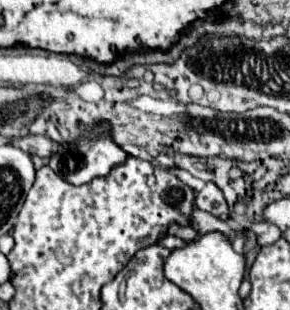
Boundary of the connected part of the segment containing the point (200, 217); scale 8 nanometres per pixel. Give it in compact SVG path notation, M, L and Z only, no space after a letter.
M197 207L193 209L193 213L191 213L191 217L189 217L189 225L191 225L195 231L199 231L199 233L221 231L221 233L225 233L229 239L233 239L235 235L243 235L241 229L233 229L233 227L229 227L225 221L221 221L221 219L213 217L211 213L205 213L205 211L197 209Z

